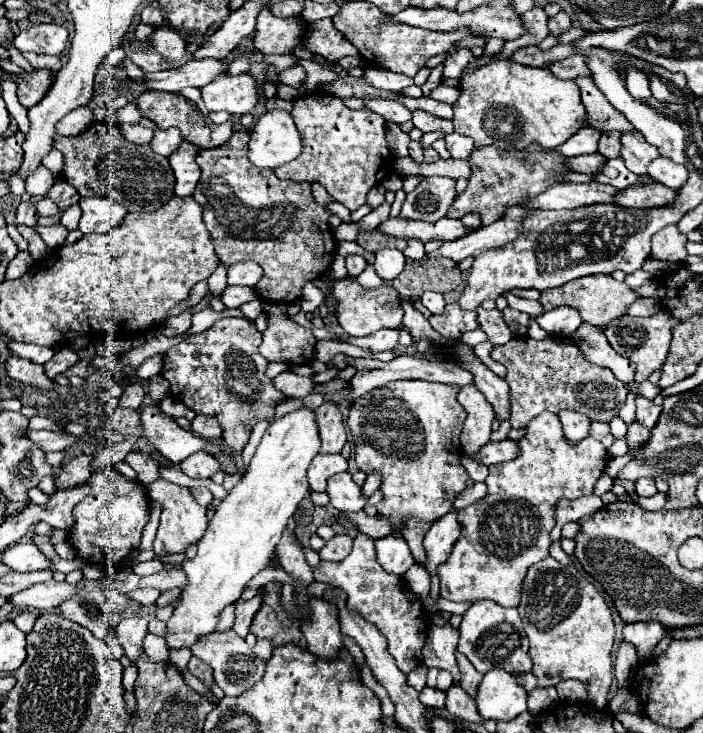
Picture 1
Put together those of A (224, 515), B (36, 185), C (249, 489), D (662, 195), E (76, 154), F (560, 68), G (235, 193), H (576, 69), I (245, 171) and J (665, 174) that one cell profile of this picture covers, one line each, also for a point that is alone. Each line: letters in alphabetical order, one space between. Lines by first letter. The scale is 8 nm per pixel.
A C
B
D
E
F H
G I
J

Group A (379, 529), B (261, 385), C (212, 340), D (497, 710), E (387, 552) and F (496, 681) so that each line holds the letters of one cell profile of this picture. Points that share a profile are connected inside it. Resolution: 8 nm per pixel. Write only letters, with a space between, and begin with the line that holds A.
A
B C
D F
E

